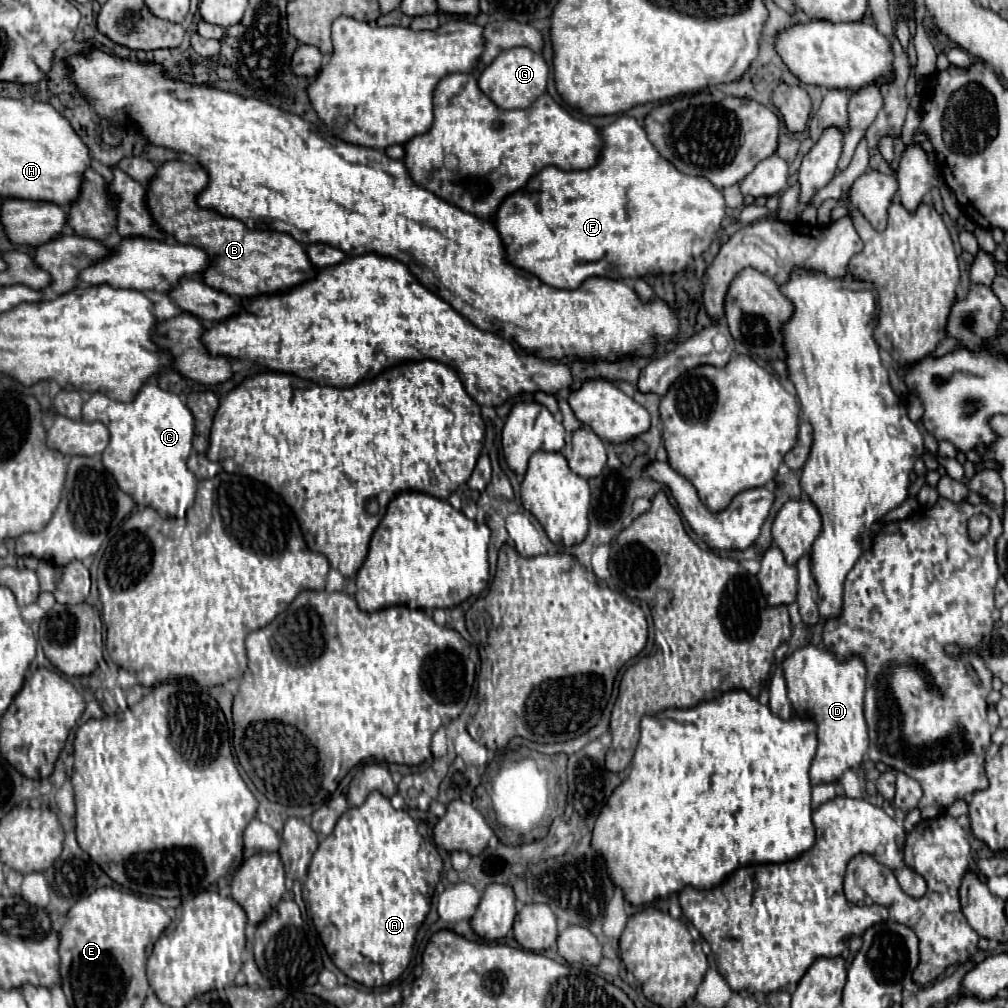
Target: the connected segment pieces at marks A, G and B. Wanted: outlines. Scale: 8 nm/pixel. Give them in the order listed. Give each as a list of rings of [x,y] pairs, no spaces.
[[[373,791],[367,801],[359,807],[351,807],[347,809],[341,819],[337,821],[333,833],[329,837],[325,837],[321,843],[319,843],[319,849],[315,851],[313,855],[313,861],[309,865],[309,873],[307,873],[307,879],[303,883],[302,895],[306,905],[306,912],[313,920],[315,927],[321,939],[323,939],[323,945],[329,953],[329,957],[333,959],[335,967],[341,969],[347,977],[351,977],[353,981],[365,985],[365,987],[381,987],[381,985],[389,985],[391,981],[395,981],[403,971],[405,967],[409,965],[411,961],[411,951],[413,951],[413,943],[415,943],[415,935],[417,935],[417,929],[421,927],[425,915],[429,913],[429,905],[431,905],[431,897],[433,897],[433,891],[435,891],[435,885],[439,881],[439,873],[441,873],[441,857],[435,849],[435,845],[431,841],[427,841],[419,831],[417,831],[417,823],[409,817],[409,813],[403,809],[393,809],[391,801],[387,797],[383,797],[379,791]]]
[[[515,47],[503,51],[491,65],[487,65],[479,75],[479,89],[503,109],[523,109],[529,107],[539,95],[545,93],[547,87],[547,63],[539,53],[533,53],[527,47]]]
[[[175,159],[157,167],[157,173],[149,181],[145,195],[145,205],[155,225],[165,235],[179,243],[191,243],[207,253],[209,265],[201,273],[203,283],[215,287],[217,291],[227,291],[227,295],[247,299],[261,293],[283,293],[315,277],[315,267],[311,265],[305,247],[291,235],[261,229],[251,231],[239,219],[201,209],[195,199],[205,187],[207,173],[197,161]]]

